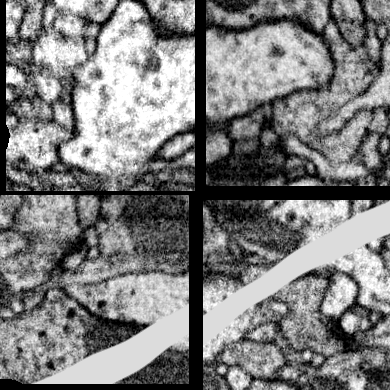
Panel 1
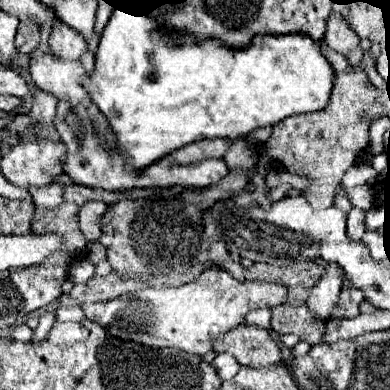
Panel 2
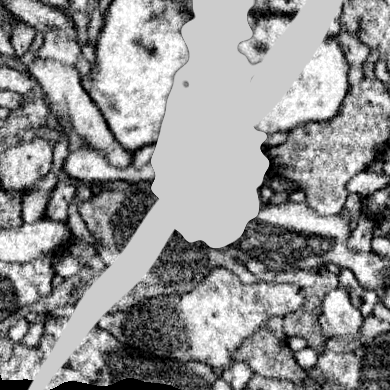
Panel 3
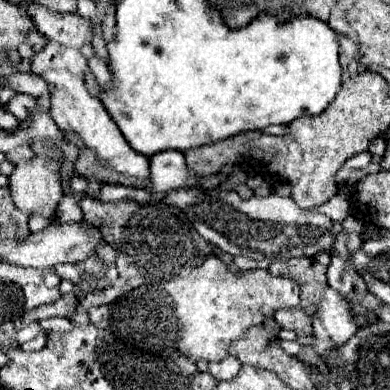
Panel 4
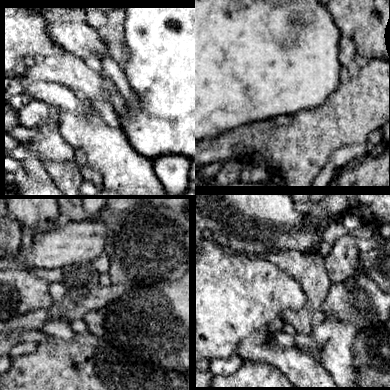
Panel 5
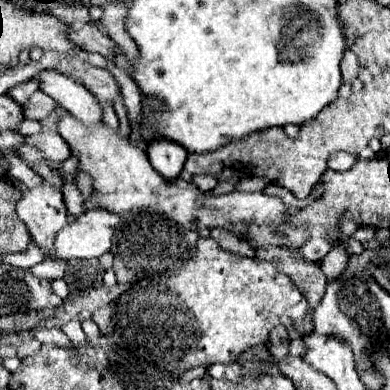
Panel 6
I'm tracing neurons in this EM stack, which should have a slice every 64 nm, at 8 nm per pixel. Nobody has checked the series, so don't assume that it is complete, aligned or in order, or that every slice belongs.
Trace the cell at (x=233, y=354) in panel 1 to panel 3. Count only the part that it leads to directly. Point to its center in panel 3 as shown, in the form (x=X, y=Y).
(x=267, y=357)

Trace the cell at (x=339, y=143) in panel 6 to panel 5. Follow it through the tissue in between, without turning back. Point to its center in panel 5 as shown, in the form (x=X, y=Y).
(x=300, y=152)

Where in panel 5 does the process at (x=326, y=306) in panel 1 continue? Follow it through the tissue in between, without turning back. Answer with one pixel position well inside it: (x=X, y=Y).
(x=337, y=338)

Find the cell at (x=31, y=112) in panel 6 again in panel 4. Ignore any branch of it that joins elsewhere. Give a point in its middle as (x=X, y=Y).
(x=21, y=106)

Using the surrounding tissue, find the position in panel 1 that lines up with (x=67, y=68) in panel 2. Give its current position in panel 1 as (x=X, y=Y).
(x=70, y=59)

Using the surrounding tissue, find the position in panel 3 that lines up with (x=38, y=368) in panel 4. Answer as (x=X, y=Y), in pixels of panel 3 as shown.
(x=33, y=365)

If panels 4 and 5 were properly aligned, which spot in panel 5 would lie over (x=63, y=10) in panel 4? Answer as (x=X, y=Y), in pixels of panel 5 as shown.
(x=67, y=17)

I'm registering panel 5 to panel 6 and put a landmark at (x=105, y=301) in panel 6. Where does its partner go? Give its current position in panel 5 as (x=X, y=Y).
(x=98, y=305)

